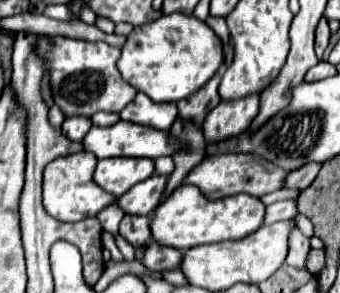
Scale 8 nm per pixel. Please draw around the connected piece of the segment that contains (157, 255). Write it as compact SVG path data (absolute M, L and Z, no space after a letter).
M151 241L145 249L143 265L149 267L151 271L169 271L169 269L179 269L179 259L181 251L177 251L175 247L163 247Z

